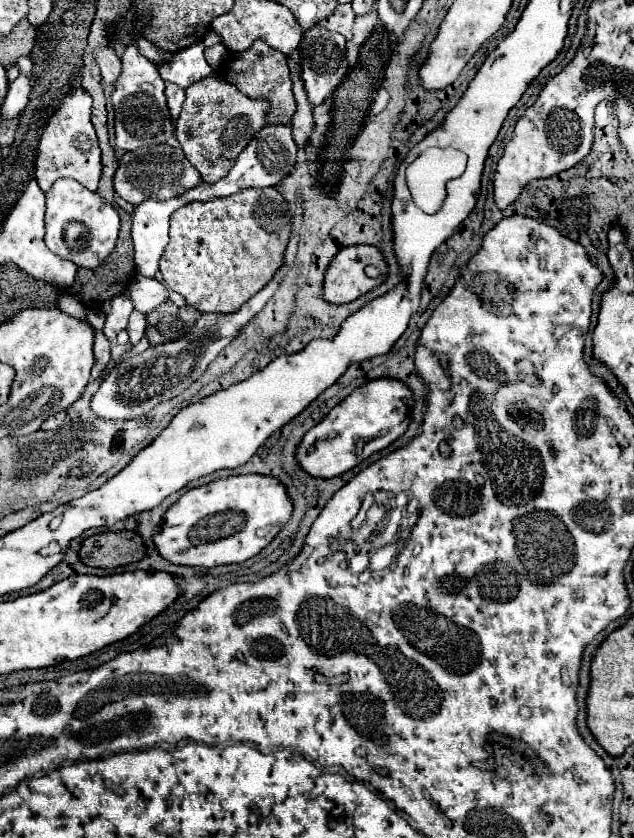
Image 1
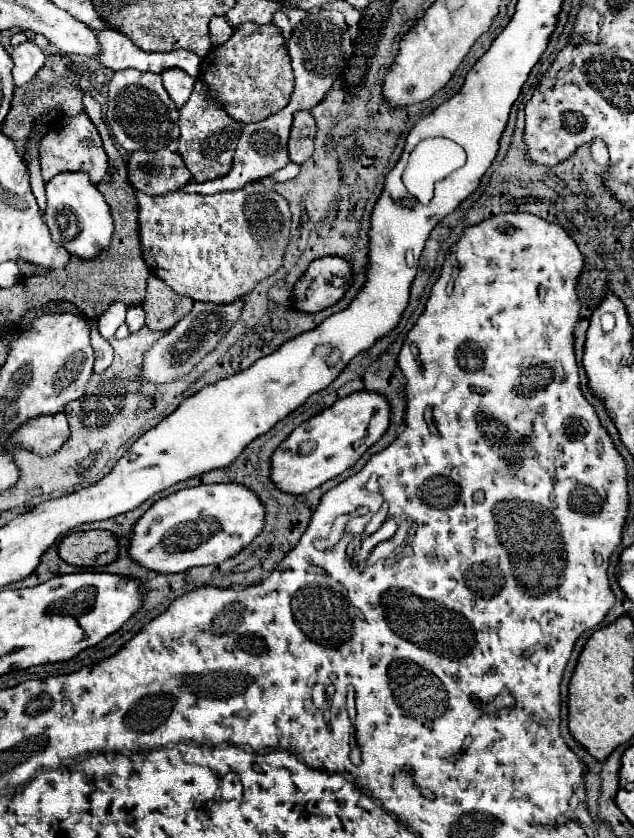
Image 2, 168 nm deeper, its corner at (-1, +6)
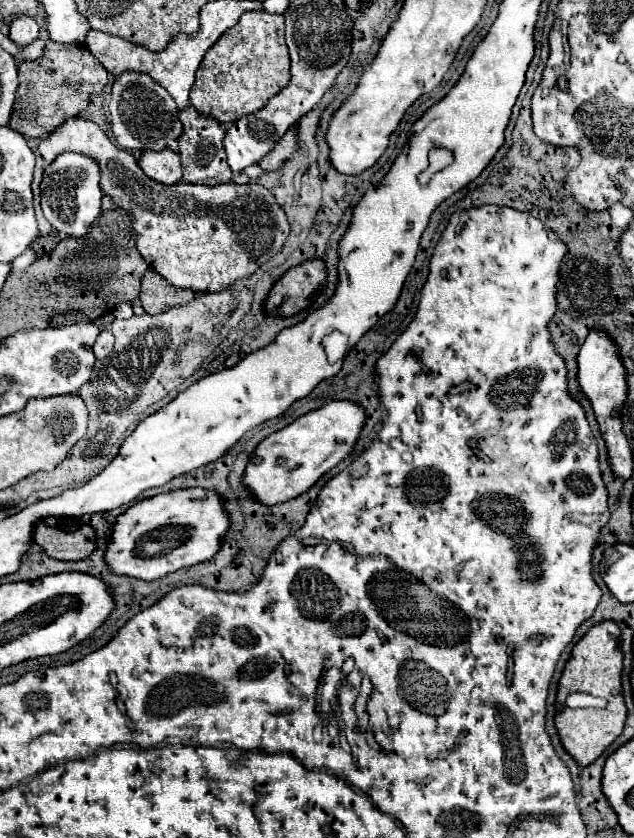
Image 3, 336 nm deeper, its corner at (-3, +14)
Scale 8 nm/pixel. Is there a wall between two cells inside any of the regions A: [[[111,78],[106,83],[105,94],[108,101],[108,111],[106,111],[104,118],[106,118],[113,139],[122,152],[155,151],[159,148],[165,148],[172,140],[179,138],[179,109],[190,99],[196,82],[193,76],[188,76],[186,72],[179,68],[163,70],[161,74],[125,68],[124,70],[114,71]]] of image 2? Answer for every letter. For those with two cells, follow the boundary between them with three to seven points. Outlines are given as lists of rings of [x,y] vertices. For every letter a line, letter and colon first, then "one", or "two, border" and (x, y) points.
A: two, border (161, 74), (161, 82), (167, 94), (179, 108)

